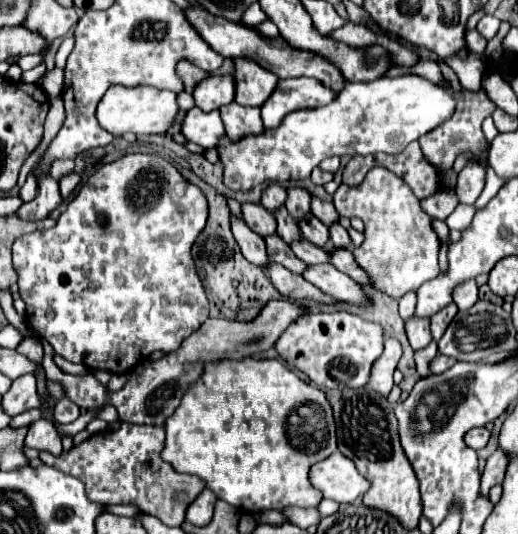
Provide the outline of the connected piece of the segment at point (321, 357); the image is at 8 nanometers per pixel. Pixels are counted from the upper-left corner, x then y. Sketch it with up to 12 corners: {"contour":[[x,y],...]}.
{"contour":[[310,313],[276,349],[320,389],[358,389],[384,351],[382,325]]}

